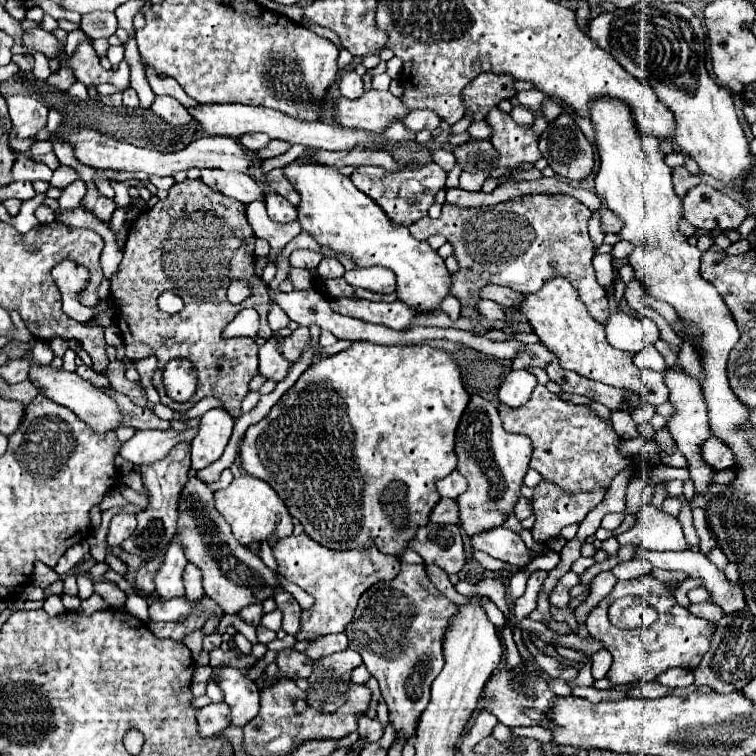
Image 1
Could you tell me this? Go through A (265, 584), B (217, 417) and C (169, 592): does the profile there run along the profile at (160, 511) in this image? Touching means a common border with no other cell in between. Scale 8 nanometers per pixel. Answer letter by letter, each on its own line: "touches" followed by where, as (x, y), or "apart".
A: touches (176, 508)
B: touches (190, 454)
C: touches (167, 547)

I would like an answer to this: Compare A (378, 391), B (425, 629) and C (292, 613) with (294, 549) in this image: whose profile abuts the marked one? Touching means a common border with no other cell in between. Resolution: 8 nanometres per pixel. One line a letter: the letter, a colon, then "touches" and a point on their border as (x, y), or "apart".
A: touches (350, 549)
B: touches (368, 589)
C: touches (299, 623)

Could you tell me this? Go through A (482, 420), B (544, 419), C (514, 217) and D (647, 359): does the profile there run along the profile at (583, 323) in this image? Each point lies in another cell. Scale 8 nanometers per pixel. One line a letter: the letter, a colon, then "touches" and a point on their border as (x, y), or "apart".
A: apart
B: apart
C: touches (577, 295)
D: touches (636, 365)

